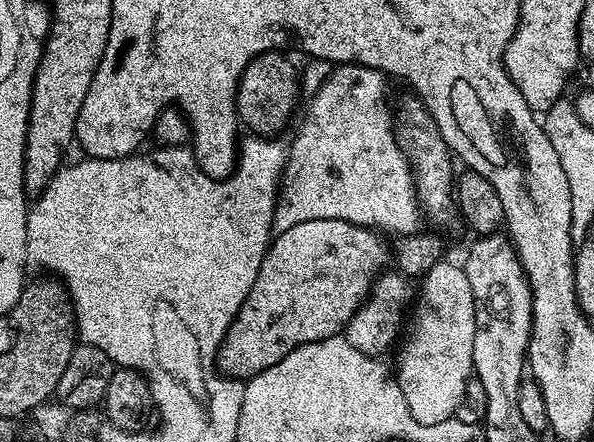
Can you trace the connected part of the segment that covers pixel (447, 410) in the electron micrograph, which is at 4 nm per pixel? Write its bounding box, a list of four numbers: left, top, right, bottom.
[395,259,475,425]

